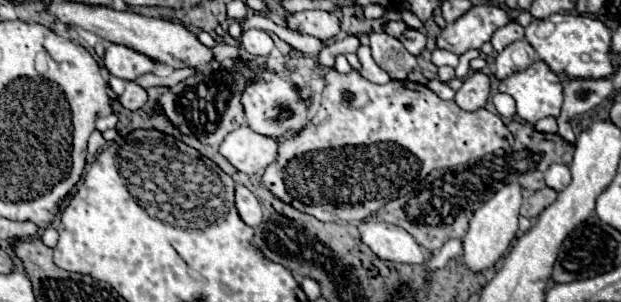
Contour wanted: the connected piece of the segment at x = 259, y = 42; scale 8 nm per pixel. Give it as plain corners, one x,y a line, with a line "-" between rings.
246,30
242,34
242,46
252,56
268,56
274,48
274,42
264,30

